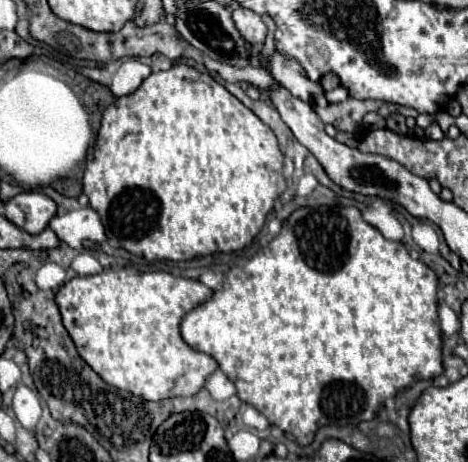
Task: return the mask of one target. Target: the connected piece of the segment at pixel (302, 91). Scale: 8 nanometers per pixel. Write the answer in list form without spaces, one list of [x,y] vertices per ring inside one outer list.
[[[274,54],[266,64],[270,64],[270,72],[272,76],[282,84],[286,86],[294,96],[310,102],[312,94],[318,94],[320,92],[320,86],[310,82],[306,72],[302,70],[302,66],[294,60],[288,60],[284,58],[282,54]]]

